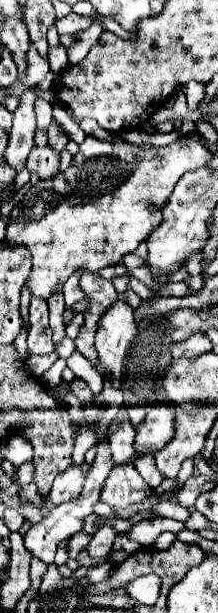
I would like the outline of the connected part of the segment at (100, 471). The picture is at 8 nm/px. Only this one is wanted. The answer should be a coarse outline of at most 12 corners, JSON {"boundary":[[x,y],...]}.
{"boundary":[[111,449],[99,451],[85,487],[25,533],[31,557],[53,563],[57,545],[81,531],[111,473]]}

